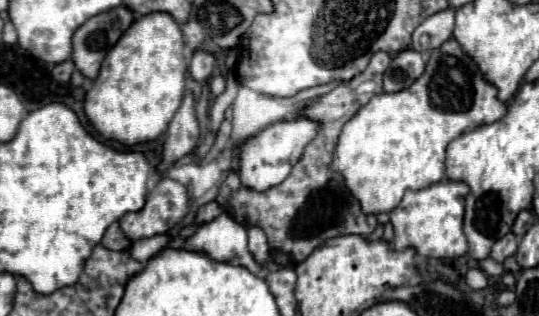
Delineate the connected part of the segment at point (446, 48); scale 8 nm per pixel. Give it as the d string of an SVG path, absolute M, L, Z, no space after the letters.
M448 38L436 50L432 50L426 70L414 86L400 90L398 94L376 94L364 104L350 122L346 122L340 142L334 154L332 168L342 172L346 186L360 200L364 214L392 212L408 188L420 190L446 178L446 146L464 132L470 132L482 124L492 124L506 114L508 104L498 100L498 88L490 84L480 72L478 64L464 54L456 38Z

